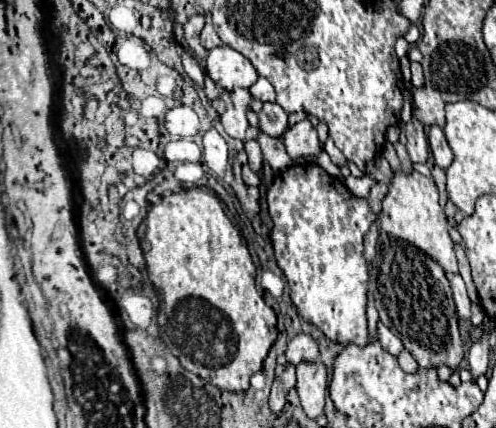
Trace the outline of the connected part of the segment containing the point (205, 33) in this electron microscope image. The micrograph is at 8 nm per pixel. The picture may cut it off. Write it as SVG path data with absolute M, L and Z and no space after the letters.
M207 17L207 23L205 23L203 31L201 31L201 45L203 45L207 51L211 51L213 47L221 45L221 39L219 39L219 35L217 35L217 29L215 29L215 25L211 23L209 17Z

